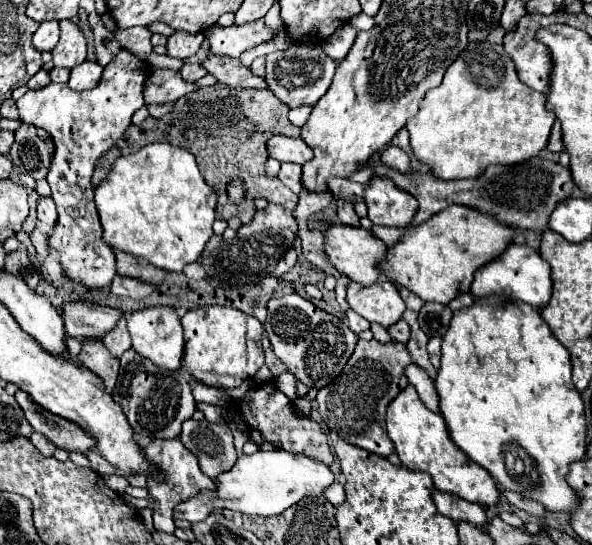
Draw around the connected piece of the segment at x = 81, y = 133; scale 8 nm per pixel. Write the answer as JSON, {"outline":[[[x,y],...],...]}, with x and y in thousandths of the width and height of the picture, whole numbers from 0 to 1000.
{"outline":[[[203,90],[203,97],[193,105],[193,112],[186,112],[176,123],[176,134],[172,134],[172,145],[169,145],[166,160],[159,160],[152,167],[128,171],[111,152],[84,152],[71,163],[47,167],[44,174],[37,174],[27,185],[34,218],[41,226],[54,226],[61,233],[78,237],[88,248],[91,266],[95,266],[78,332],[88,347],[88,365],[98,380],[98,406],[91,413],[91,424],[81,431],[78,446],[101,464],[101,486],[105,486],[111,508],[125,512],[125,516],[135,516],[149,530],[176,530],[179,523],[186,523],[186,516],[196,505],[193,461],[179,446],[172,446],[172,417],[169,417],[169,402],[166,402],[162,376],[159,376],[155,317],[162,310],[166,292],[179,277],[186,277],[186,270],[193,270],[193,262],[220,233],[220,218],[223,218],[226,204],[233,204],[243,193],[243,152],[247,152],[247,145],[250,145],[250,116],[240,112],[236,105],[230,105],[226,97],[220,97],[213,90]]]}

